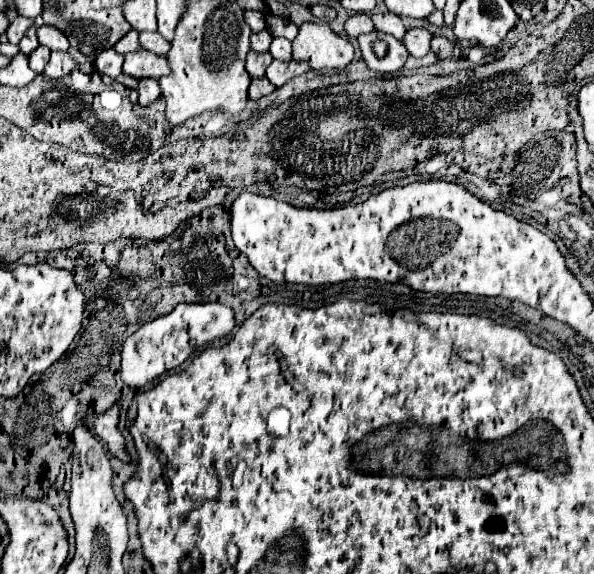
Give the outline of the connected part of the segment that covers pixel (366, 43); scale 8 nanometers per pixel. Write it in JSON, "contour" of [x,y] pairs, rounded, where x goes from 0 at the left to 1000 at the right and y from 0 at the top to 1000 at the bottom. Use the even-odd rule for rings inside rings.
{"contour":[[[630,52],[623,59],[606,59],[603,73],[609,87],[609,105],[630,125],[653,125],[653,129],[667,125],[680,115],[684,101],[690,98],[677,70],[646,59],[640,52]]]}

